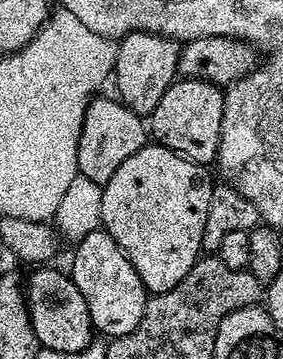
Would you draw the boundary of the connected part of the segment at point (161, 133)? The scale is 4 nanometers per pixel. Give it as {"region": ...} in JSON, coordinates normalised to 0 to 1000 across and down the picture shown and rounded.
{"region":[[[668,214],[625,220],[587,253],[587,265],[558,276],[558,298],[544,298],[534,326],[519,329],[516,348],[530,362],[534,390],[671,443],[689,460],[746,462],[763,446],[784,376],[788,295],[781,240]]]}

